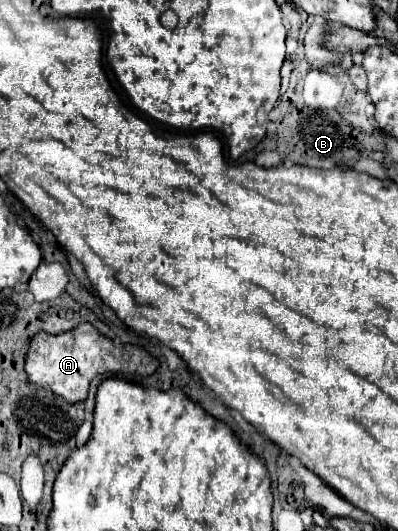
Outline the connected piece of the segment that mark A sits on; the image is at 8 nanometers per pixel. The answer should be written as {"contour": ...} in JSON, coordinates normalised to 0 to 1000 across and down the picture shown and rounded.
{"contour":[[[198,610],[188,621],[173,621],[143,633],[128,633],[118,625],[93,629],[78,640],[63,701],[73,719],[113,727],[133,734],[138,742],[158,746],[168,757],[188,761],[219,750],[224,723],[244,704],[274,701],[274,682],[284,682],[284,689],[299,689],[294,701],[324,701],[324,704],[354,704],[354,708],[374,708],[399,689],[399,682],[359,655],[319,652],[319,667],[309,667],[309,659],[289,655],[279,640],[249,633],[234,610]]]}

